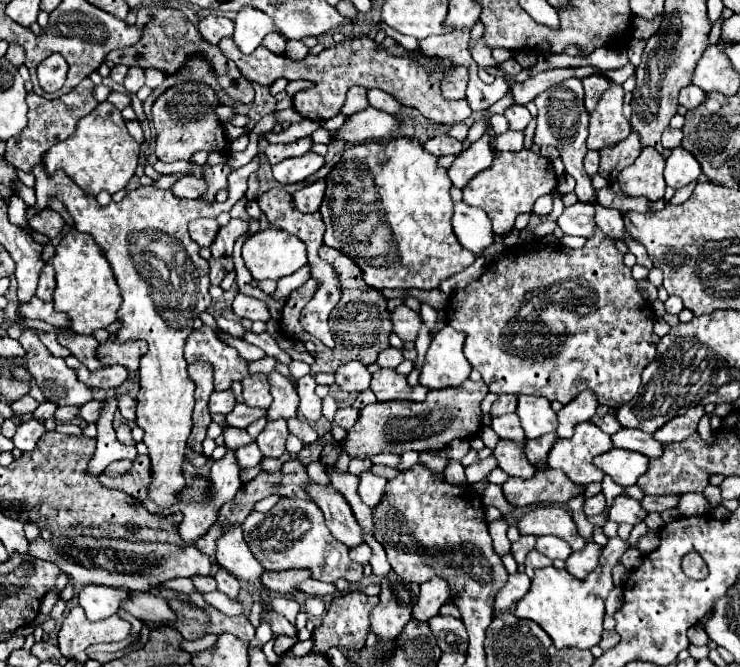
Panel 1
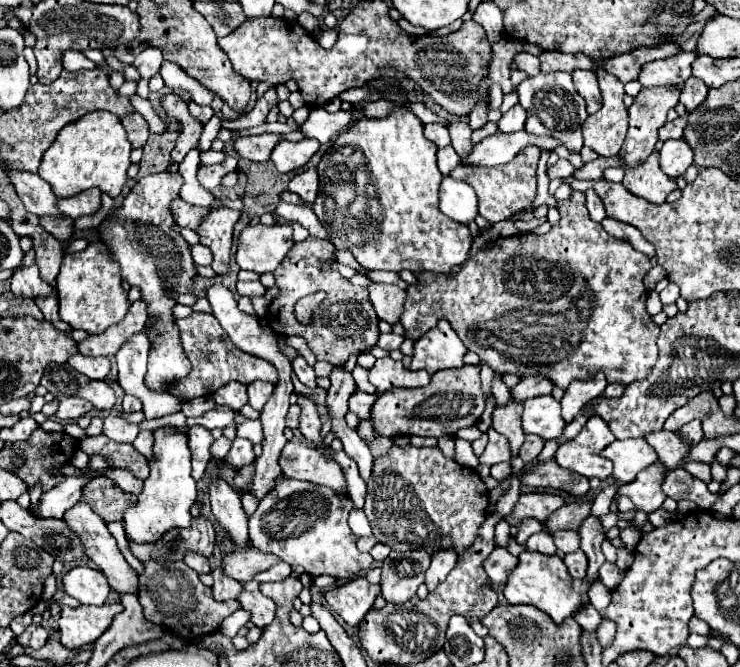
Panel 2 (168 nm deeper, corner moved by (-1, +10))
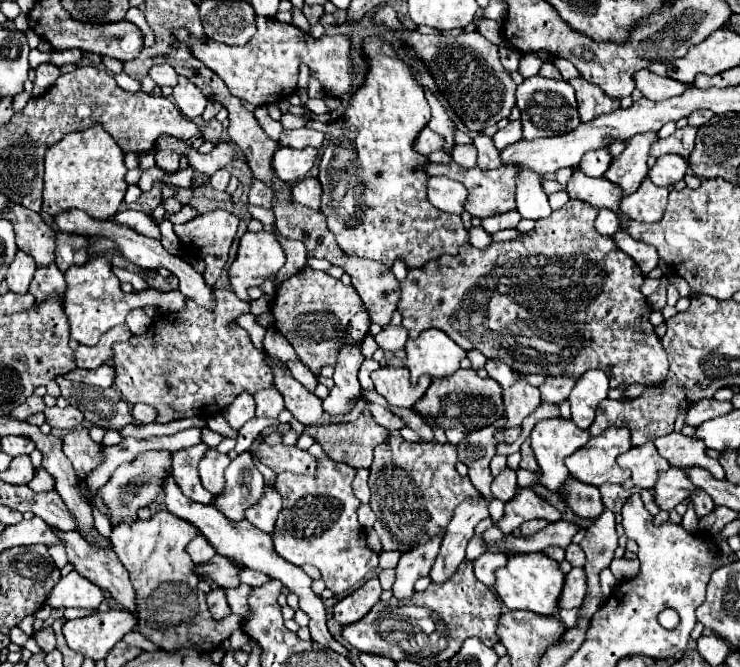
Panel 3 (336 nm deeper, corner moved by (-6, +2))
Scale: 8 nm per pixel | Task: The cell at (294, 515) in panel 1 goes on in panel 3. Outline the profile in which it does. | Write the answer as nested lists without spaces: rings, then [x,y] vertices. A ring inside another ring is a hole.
[[[329,457],[317,459],[321,473],[317,473],[317,477],[297,477],[293,473],[281,473],[277,475],[277,489],[283,497],[283,509],[275,521],[275,531],[271,535],[273,545],[275,545],[275,553],[279,557],[283,557],[285,561],[293,563],[293,565],[315,565],[321,571],[321,579],[325,581],[325,585],[335,593],[343,593],[353,589],[355,585],[359,585],[371,571],[377,569],[377,553],[371,551],[365,543],[365,531],[359,527],[357,523],[357,509],[359,509],[359,499],[353,495],[351,483],[357,475],[357,469],[353,469],[351,465],[345,463],[337,463]]]

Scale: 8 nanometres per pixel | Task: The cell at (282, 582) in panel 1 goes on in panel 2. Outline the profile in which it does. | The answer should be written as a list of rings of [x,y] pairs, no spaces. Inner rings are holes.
[[[254,547],[248,549],[234,549],[232,553],[222,557],[222,565],[224,573],[240,583],[246,583],[250,579],[254,579],[256,573],[276,565],[280,559],[276,555],[270,553],[260,553]]]

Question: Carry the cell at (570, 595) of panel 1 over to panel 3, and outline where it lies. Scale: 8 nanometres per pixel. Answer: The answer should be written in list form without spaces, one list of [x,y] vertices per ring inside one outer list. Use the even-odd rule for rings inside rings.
[[[523,553],[509,557],[509,563],[497,569],[495,575],[495,589],[507,609],[527,609],[541,615],[555,615],[559,611],[559,597],[563,591],[565,573],[559,569],[557,561],[545,557],[543,553]]]

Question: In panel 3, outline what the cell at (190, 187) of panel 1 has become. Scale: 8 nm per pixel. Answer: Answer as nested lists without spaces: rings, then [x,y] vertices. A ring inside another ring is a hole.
[[[219,169],[217,173],[211,175],[211,185],[217,191],[225,191],[227,185],[229,185],[229,179],[231,179],[231,173],[227,169]]]

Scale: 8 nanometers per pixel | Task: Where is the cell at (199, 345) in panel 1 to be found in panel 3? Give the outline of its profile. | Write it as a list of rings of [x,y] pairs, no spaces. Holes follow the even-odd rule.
[[[215,289],[217,309],[201,309],[195,301],[187,299],[183,311],[159,313],[157,323],[151,323],[147,333],[141,337],[131,337],[125,343],[113,347],[113,367],[115,367],[115,388],[130,404],[145,403],[157,409],[157,423],[169,423],[173,419],[195,417],[197,413],[221,413],[239,393],[255,393],[259,389],[273,387],[273,369],[265,363],[265,353],[257,349],[247,331],[241,327],[229,327],[239,315],[251,313],[249,303],[241,301],[233,291]]]

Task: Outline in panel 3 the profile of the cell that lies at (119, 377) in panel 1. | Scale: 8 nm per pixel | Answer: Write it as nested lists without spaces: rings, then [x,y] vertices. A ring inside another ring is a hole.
[[[101,365],[97,369],[73,369],[69,375],[65,375],[71,381],[87,383],[87,385],[97,385],[97,387],[111,387],[115,369],[111,365]]]

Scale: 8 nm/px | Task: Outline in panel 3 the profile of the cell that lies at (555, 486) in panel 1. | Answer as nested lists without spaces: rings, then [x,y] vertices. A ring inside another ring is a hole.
[[[573,477],[565,481],[565,487],[561,489],[559,497],[579,517],[599,517],[603,513],[599,489],[595,485],[585,485]]]

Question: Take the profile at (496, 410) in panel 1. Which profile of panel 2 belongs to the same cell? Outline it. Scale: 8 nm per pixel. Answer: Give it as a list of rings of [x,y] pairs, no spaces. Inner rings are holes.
[[[524,377],[516,387],[512,387],[512,395],[518,401],[526,401],[532,397],[542,397],[542,395],[550,395],[554,389],[552,381],[548,381],[546,377]]]

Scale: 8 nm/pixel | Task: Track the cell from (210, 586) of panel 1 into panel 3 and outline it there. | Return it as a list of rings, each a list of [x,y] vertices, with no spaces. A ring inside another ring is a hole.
[[[197,535],[197,539],[193,539],[187,545],[187,553],[191,555],[195,565],[205,565],[205,563],[209,563],[213,559],[215,549],[209,545],[209,541],[203,539],[203,535]]]

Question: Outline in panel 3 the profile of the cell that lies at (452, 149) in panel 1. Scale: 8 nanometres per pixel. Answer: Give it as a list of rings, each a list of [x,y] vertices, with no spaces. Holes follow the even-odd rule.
[[[429,127],[421,131],[421,137],[417,137],[417,151],[421,153],[433,153],[433,151],[441,151],[445,147],[445,139],[441,135],[437,135],[435,131],[431,131]]]

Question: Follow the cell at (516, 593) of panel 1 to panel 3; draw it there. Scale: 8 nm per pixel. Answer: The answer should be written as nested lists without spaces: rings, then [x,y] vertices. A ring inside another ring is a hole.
[[[487,551],[475,561],[475,577],[493,589],[495,587],[495,571],[505,565],[507,565],[507,555]]]

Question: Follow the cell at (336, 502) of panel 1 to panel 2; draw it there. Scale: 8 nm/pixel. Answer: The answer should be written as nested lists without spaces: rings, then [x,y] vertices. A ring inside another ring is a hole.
[[[288,441],[278,457],[278,465],[282,473],[292,479],[306,479],[314,485],[328,485],[338,493],[342,493],[346,487],[340,465],[324,457],[316,447],[308,443]]]

